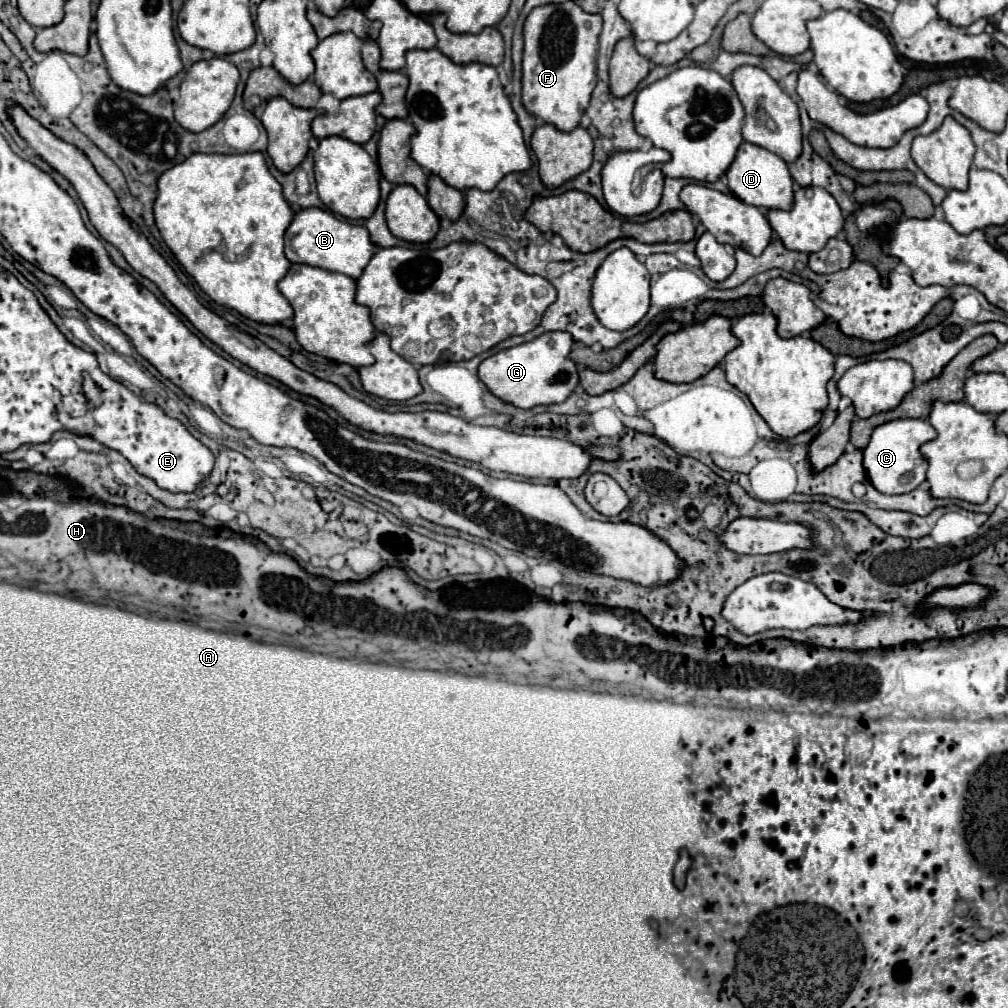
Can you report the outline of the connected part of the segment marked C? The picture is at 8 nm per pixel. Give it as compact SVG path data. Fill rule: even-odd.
M892 420L872 432L870 444L864 450L864 468L870 484L882 494L906 494L926 480L928 462L920 454L920 446L936 438L936 430L928 420Z

